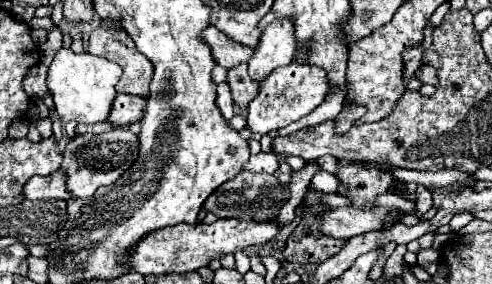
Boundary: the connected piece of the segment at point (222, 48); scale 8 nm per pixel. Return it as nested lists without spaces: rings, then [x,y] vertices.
[[[213,25],[209,29],[205,29],[205,41],[211,45],[215,61],[219,61],[219,65],[223,65],[227,69],[231,69],[239,63],[247,63],[257,53],[257,47],[245,47],[245,45],[239,45],[239,43],[231,43]]]

